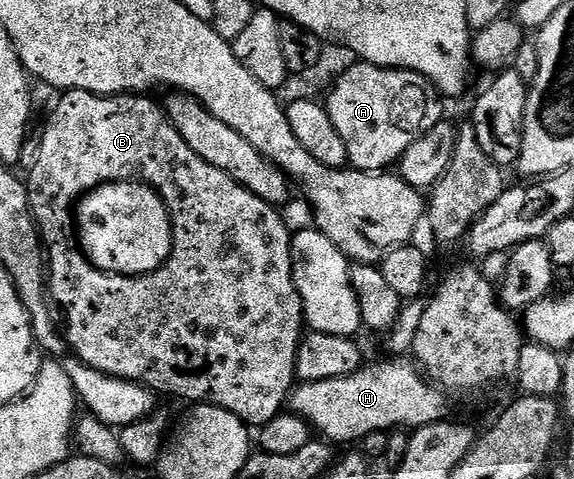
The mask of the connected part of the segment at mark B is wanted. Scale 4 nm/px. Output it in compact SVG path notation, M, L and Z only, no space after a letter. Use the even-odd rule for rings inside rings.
M71 90L62 95L62 100L53 108L45 129L41 132L41 141L37 144L37 153L33 156L33 165L27 175L29 190L29 212L37 224L37 231L41 233L41 242L45 250L47 261L47 292L52 303L65 311L63 320L63 335L66 345L72 355L81 360L87 367L101 371L115 379L140 382L152 393L162 396L178 396L181 400L194 400L194 405L212 404L215 408L222 408L235 414L247 426L260 426L271 422L271 418L282 415L287 401L295 387L297 380L297 351L303 339L303 317L305 311L301 305L301 296L293 281L293 242L291 231L281 221L281 216L274 205L263 198L248 192L223 170L215 170L211 162L203 162L183 138L179 138L179 130L170 122L165 109L145 94L126 94L124 96L96 96L87 90ZM136 182L154 188L161 195L169 211L169 218L173 223L173 249L167 262L154 272L146 276L115 276L107 272L100 272L81 251L75 239L75 205L87 192L93 191L101 184L123 184Z

